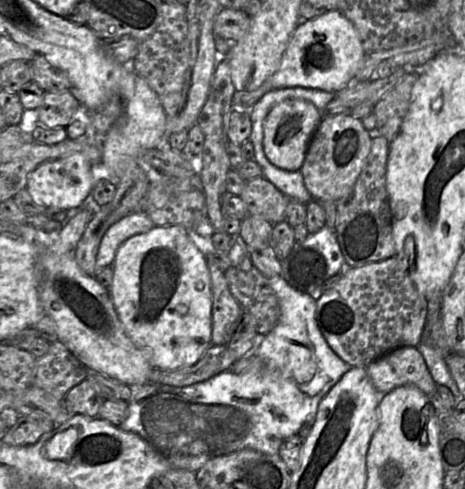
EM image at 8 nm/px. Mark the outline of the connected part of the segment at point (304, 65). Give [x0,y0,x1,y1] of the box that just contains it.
[233,10,366,109]

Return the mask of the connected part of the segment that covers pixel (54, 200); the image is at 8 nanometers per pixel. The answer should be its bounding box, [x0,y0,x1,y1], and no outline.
[26,153,93,209]

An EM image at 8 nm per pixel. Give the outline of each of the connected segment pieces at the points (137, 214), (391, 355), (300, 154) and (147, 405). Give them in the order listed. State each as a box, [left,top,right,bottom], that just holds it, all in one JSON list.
[[95,210,155,274],[366,347,437,397],[263,99,322,171],[119,266,351,472]]

